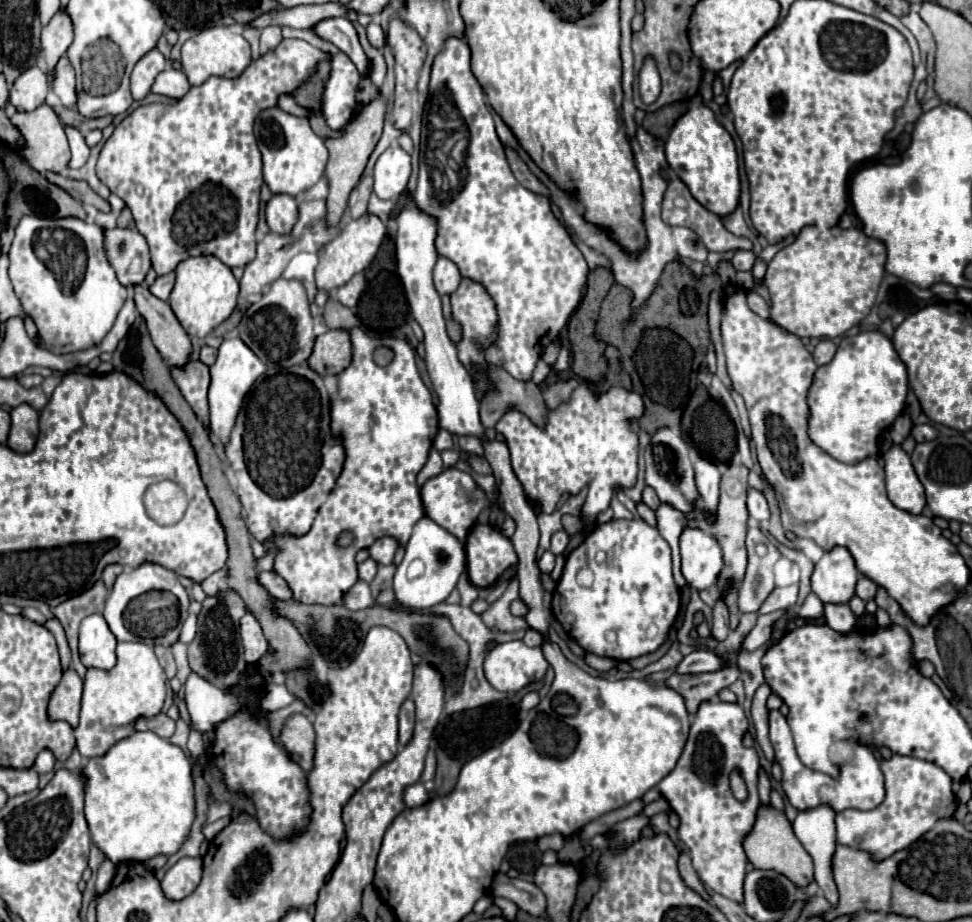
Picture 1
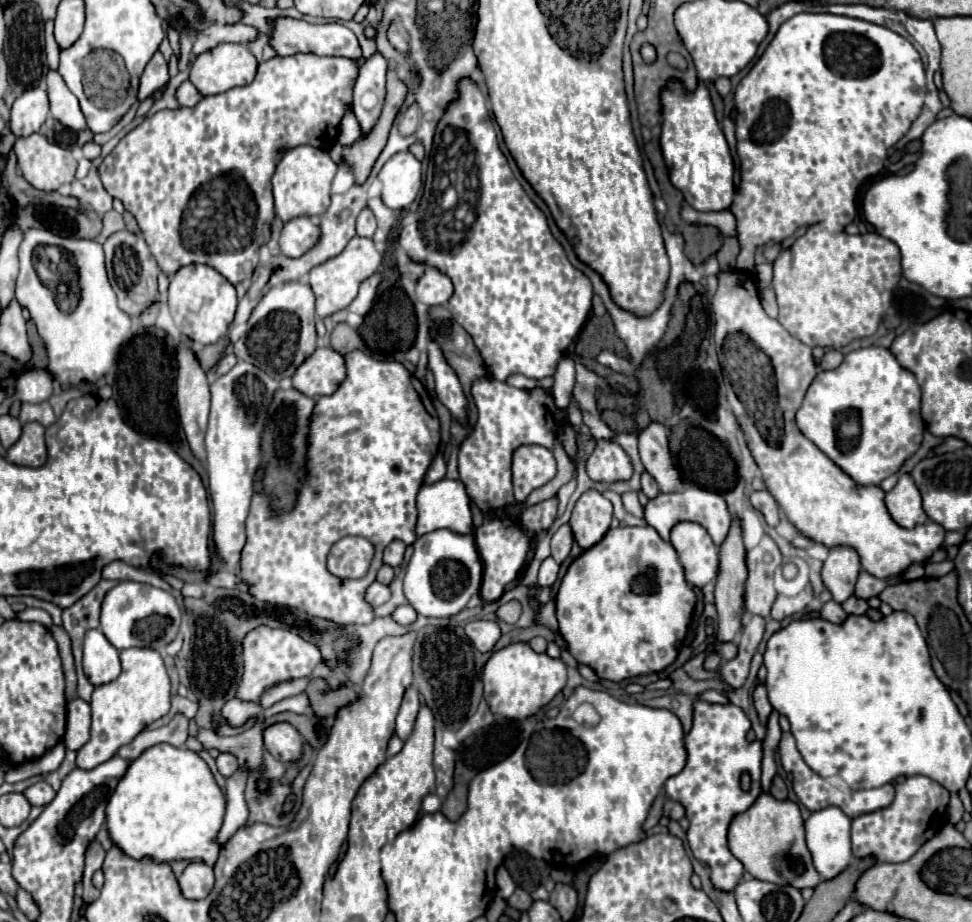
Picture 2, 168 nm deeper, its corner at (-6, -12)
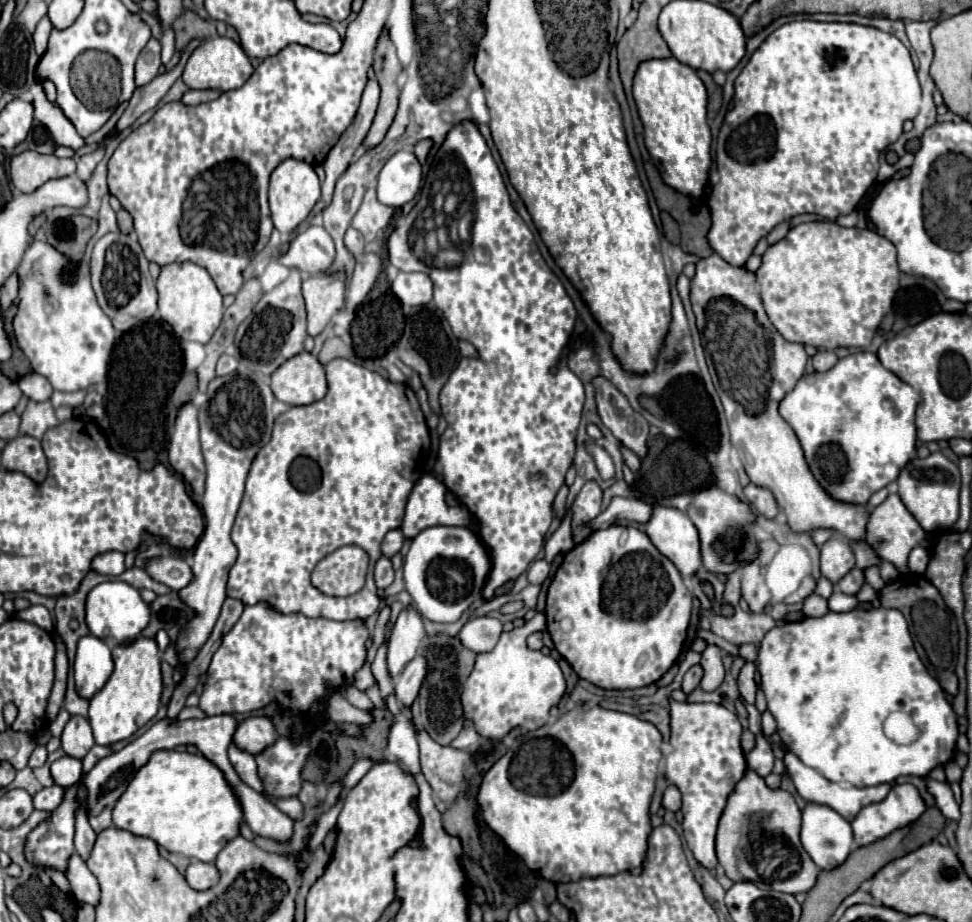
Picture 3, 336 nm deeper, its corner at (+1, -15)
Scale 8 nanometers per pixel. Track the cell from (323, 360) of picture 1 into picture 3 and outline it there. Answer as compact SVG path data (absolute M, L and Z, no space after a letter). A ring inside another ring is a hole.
M307 351L285 361L271 375L275 397L289 405L309 405L325 397L327 377L319 359Z

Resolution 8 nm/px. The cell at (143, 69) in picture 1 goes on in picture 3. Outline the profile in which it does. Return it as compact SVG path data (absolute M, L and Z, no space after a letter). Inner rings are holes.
M151 39L145 49L141 51L137 65L135 65L135 83L137 87L143 87L151 83L161 67L161 43L157 39Z

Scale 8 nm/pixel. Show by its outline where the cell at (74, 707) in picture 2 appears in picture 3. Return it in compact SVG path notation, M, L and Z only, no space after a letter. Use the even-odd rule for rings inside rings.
M71 715L69 723L63 729L61 735L61 747L69 757L77 757L83 759L87 755L87 751L95 745L93 741L93 733L91 733L91 725L85 717L81 715Z

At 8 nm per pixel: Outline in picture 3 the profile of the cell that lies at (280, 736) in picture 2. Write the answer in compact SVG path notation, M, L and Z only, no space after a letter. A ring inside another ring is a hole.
M247 717L239 723L233 741L247 753L259 755L265 747L271 747L277 741L277 731L267 717Z

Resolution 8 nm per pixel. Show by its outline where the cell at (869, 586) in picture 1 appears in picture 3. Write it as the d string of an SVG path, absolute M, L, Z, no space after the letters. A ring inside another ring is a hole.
M855 567L855 569L851 569L851 571L849 571L841 581L839 581L837 589L843 591L843 593L847 593L847 595L857 595L859 589L863 587L863 583L865 583L863 571L861 571L859 567Z

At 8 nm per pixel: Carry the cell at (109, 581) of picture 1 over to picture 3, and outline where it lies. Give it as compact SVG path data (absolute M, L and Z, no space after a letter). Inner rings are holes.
M109 551L109 553L103 553L103 555L97 555L93 559L93 565L91 565L93 571L101 573L101 575L121 575L125 571L125 565L123 565L123 555L119 551Z

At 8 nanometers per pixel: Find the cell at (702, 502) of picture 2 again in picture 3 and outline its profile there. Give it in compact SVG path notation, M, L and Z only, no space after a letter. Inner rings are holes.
M613 497L611 505L591 521L591 527L593 529L607 529L617 519L629 519L629 521L645 525L651 519L651 513L653 513L653 503L641 501L637 497L631 497L631 499Z

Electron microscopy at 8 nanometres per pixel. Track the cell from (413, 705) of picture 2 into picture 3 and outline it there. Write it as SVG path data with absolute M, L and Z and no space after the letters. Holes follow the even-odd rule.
M415 657L413 661L409 661L405 665L401 675L395 679L395 697L403 705L403 709L411 709L411 705L419 693L419 685L425 677L425 667L427 667L425 659Z

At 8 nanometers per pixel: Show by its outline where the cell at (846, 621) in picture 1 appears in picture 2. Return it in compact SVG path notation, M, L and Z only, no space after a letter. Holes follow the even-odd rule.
M828 600L826 604L822 604L822 608L820 608L820 616L824 618L824 620L828 620L828 622L834 622L834 624L840 624L840 622L844 622L846 620L846 612L842 610L842 606L838 604L838 602L834 602L834 600Z

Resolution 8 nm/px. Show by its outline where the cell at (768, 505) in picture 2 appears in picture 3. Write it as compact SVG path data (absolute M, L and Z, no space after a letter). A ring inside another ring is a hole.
M749 483L749 485L745 487L745 497L747 497L749 505L755 507L757 513L761 513L761 515L767 517L767 519L775 519L775 515L779 513L779 507L777 507L777 503L775 503L773 493L767 491L767 489L763 489L763 487L757 487L757 485Z

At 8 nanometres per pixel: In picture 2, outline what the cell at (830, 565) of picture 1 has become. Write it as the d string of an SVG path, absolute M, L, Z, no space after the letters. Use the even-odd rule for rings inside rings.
M834 546L830 548L828 558L824 560L822 580L824 586L832 592L836 602L844 602L854 594L856 576L860 574L860 558L850 546Z

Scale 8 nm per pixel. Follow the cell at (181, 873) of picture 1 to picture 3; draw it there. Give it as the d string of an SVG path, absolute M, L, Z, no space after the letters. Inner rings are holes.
M191 861L191 865L185 871L185 881L195 891L207 891L209 887L213 887L219 881L219 871L215 869L213 863Z

